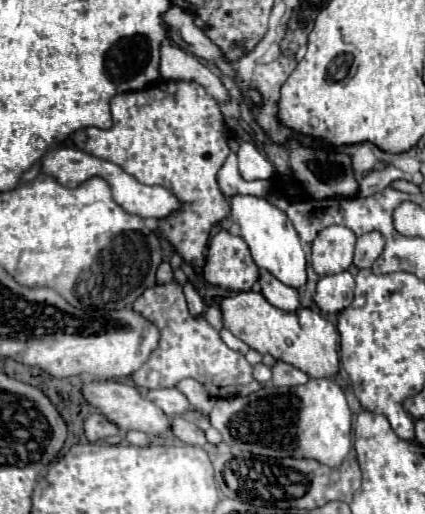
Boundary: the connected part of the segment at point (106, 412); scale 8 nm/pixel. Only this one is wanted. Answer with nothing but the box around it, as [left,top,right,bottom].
[83,380,171,436]

